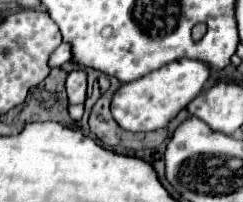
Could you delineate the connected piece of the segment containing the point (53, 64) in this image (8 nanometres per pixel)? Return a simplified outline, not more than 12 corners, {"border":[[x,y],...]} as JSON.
{"border":[[62,44],[50,54],[48,66],[60,68],[70,58],[70,46]]}

